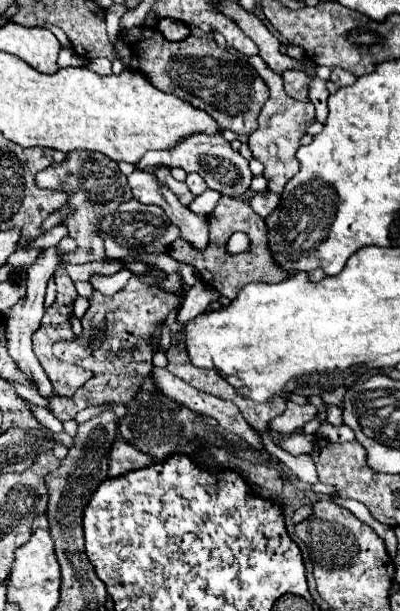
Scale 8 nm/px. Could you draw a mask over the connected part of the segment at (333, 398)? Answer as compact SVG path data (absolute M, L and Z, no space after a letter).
M337 387L335 391L323 391L323 393L321 393L321 399L323 399L325 403L341 405L341 401L343 401L343 395L345 395L345 387Z

